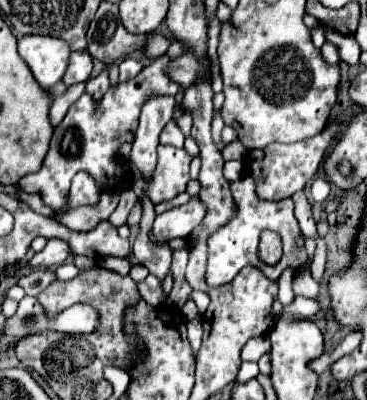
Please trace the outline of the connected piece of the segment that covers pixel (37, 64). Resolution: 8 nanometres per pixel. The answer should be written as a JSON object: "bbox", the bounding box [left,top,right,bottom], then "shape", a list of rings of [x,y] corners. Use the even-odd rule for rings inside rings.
{"bbox":[18,36,70,88],"shape":[[[22,36],[18,40],[18,54],[32,70],[36,82],[42,88],[52,88],[66,72],[70,48],[60,38]]]}

